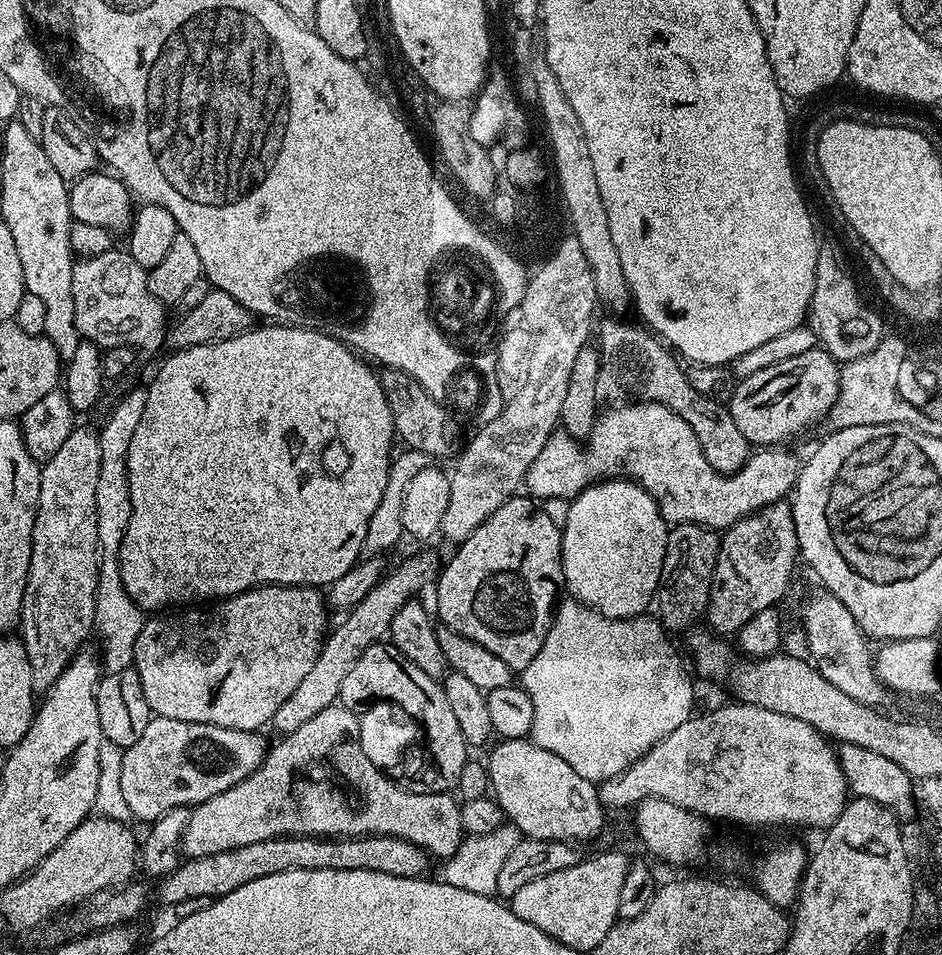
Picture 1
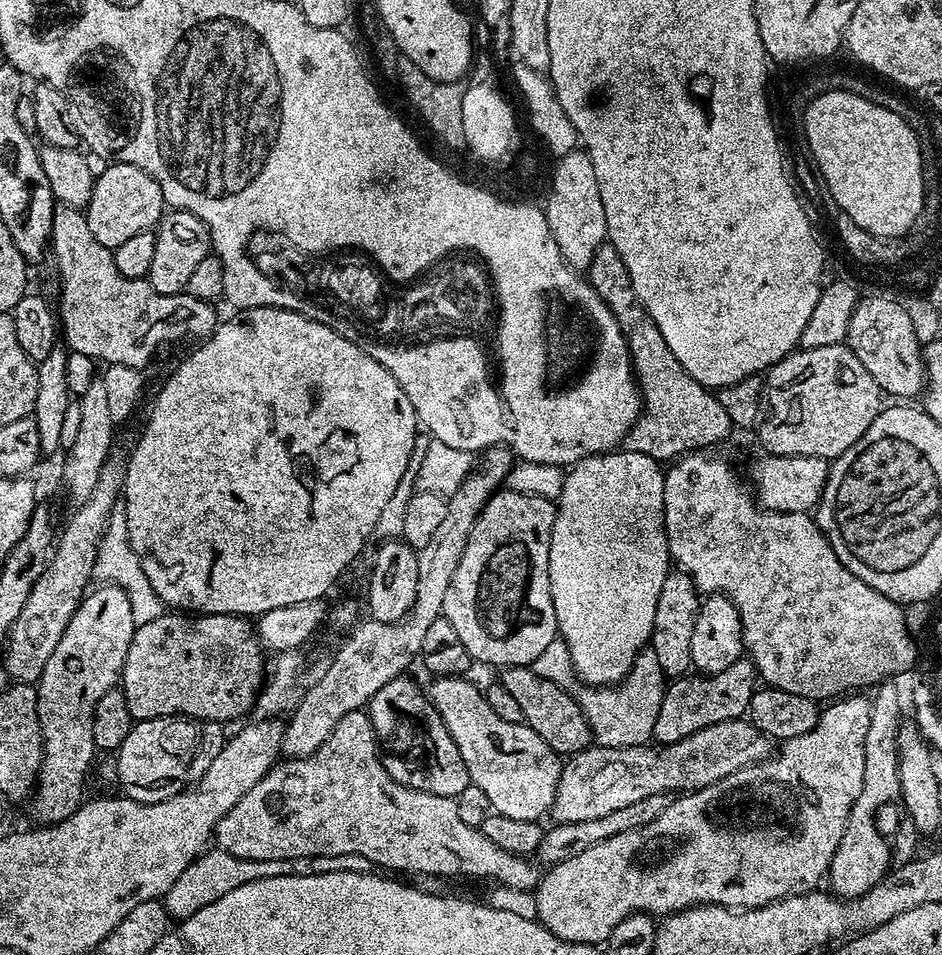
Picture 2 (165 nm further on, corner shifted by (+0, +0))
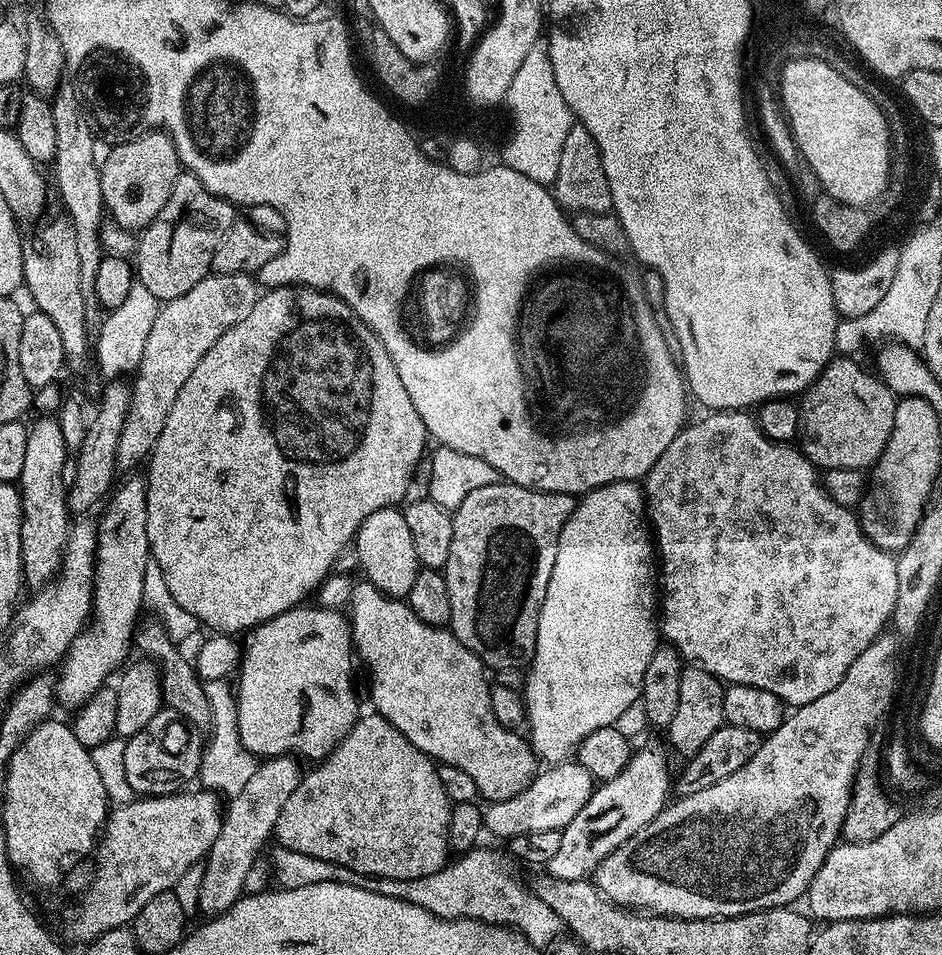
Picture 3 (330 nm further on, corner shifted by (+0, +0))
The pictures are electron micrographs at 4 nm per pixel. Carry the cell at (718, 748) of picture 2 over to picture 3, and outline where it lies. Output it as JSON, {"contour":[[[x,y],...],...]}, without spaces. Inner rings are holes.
{"contour":[[[575,762],[548,766],[514,798],[491,801],[484,808],[484,826],[489,833],[501,836],[504,842],[513,840],[518,834],[530,834],[530,830],[562,830],[586,806],[592,797],[594,781],[590,770]]]}

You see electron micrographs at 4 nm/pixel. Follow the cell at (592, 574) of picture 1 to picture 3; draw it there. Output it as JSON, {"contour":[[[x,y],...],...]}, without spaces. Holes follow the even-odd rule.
{"contour":[[[623,480],[596,488],[592,492],[585,492],[579,497],[574,514],[570,514],[566,526],[562,526],[562,534],[558,538],[558,554],[554,558],[554,570],[550,574],[550,582],[546,586],[546,598],[542,598],[542,606],[538,614],[538,634],[534,654],[527,665],[528,677],[524,680],[524,688],[522,687],[526,736],[537,761],[548,766],[571,761],[576,747],[590,734],[594,734],[594,730],[610,728],[620,722],[616,720],[622,719],[627,714],[628,707],[639,701],[646,666],[650,666],[650,658],[654,658],[654,650],[661,640],[662,632],[658,627],[658,576],[654,571],[654,536],[646,519],[646,505],[641,485],[635,480]]]}

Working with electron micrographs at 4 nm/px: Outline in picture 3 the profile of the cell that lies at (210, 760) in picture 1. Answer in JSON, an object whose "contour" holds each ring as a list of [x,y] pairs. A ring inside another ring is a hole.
{"contour":[[[167,706],[161,707],[158,714],[154,714],[154,718],[150,718],[150,722],[146,722],[146,726],[142,726],[142,730],[138,730],[138,734],[127,737],[128,745],[126,746],[126,782],[130,782],[133,793],[139,794],[141,797],[147,798],[150,796],[170,796],[173,792],[181,791],[185,787],[184,784],[187,780],[195,781],[200,771],[200,754],[202,751],[202,732],[201,729],[195,728],[190,721],[183,716],[178,714],[178,710],[169,708]]]}

